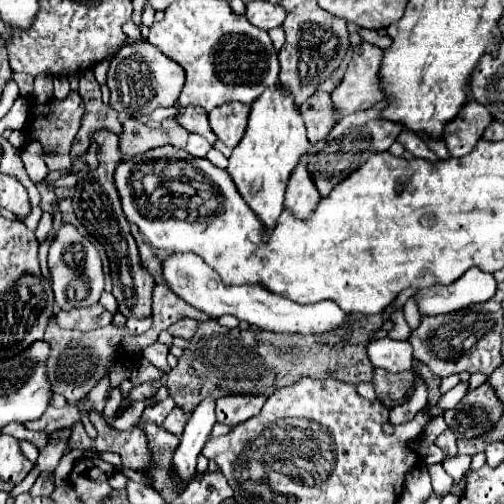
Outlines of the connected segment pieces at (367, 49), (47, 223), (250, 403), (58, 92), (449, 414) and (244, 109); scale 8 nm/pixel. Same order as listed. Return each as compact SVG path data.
M350 34L350 46L352 46L352 60L346 68L342 82L332 92L332 108L336 112L336 120L344 118L346 114L352 114L352 112L372 108L374 104L378 104L382 100L382 90L378 86L378 70L380 70L380 60L382 60L382 48L364 42L358 34Z
M44 206L44 208L42 208L42 218L40 218L38 228L36 228L36 236L38 236L40 242L46 238L46 234L48 234L50 228L52 228L52 214L50 214L48 206Z
M224 396L216 400L216 422L238 426L256 416L266 398L264 396Z
M54 76L53 80L53 95L54 98L63 100L70 92L70 85L67 77Z
M484 382L482 386L478 386L478 388L470 390L470 392L466 392L466 396L464 396L454 408L450 408L450 410L444 412L446 424L448 424L454 432L460 432L460 434L464 434L464 436L468 436L468 438L488 432L488 430L498 422L500 416L502 416L502 402L498 400L498 396L494 394L494 388L492 388L488 382Z
M230 102L230 104L218 106L208 114L210 128L218 140L222 140L226 146L234 148L242 140L242 134L246 132L248 114L250 114L250 106L240 104L240 102Z

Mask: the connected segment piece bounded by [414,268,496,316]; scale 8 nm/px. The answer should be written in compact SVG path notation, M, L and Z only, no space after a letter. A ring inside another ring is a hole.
M470 268L462 278L448 286L430 286L418 290L414 296L418 300L420 312L428 316L448 314L468 308L476 302L486 302L496 294L496 280L478 268Z

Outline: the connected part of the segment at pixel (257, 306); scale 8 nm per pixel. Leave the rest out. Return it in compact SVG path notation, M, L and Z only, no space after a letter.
M194 252L168 254L160 262L160 266L162 266L162 280L166 282L166 286L178 298L182 298L186 304L194 306L196 310L210 314L212 318L232 314L238 320L248 322L250 326L258 326L258 328L272 330L272 332L300 332L300 334L330 332L330 330L336 330L348 322L346 314L330 300L302 306L302 304L296 304L288 298L274 294L274 292L268 292L260 286L250 286L250 284L226 286L222 282L222 278L218 278L218 274L202 258L198 258L198 254L194 254Z

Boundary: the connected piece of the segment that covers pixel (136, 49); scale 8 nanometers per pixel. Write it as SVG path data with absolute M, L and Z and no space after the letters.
M136 42L122 46L118 54L110 60L108 68L108 88L110 88L110 106L124 116L142 116L150 114L158 106L174 106L184 86L184 70L178 62L164 56L152 44Z

